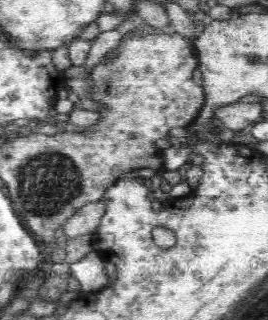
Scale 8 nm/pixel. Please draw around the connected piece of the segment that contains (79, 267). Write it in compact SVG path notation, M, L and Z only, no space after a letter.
M94 250L72 263L69 272L80 283L81 291L89 294L107 287L109 283L107 275L110 268Z

